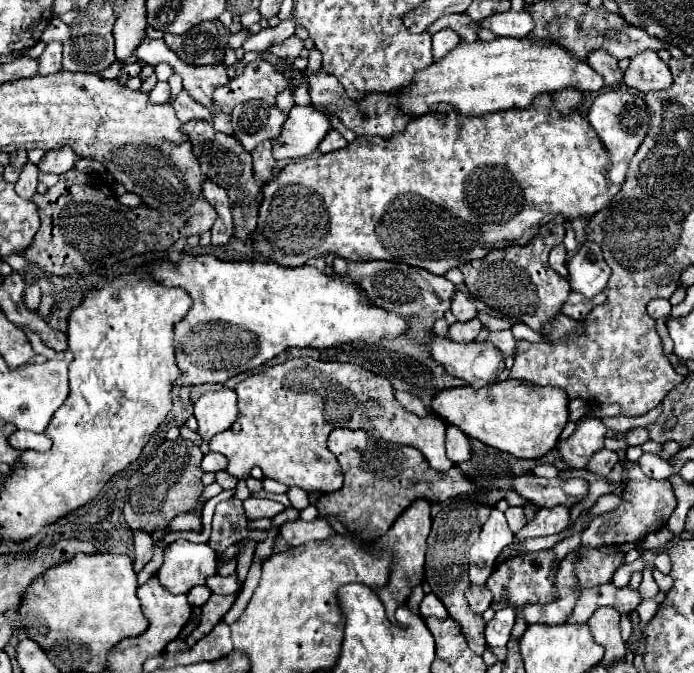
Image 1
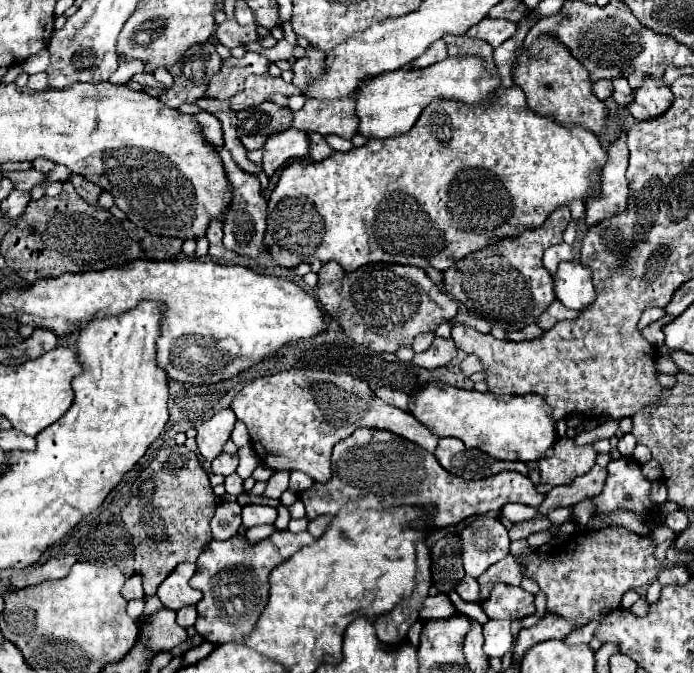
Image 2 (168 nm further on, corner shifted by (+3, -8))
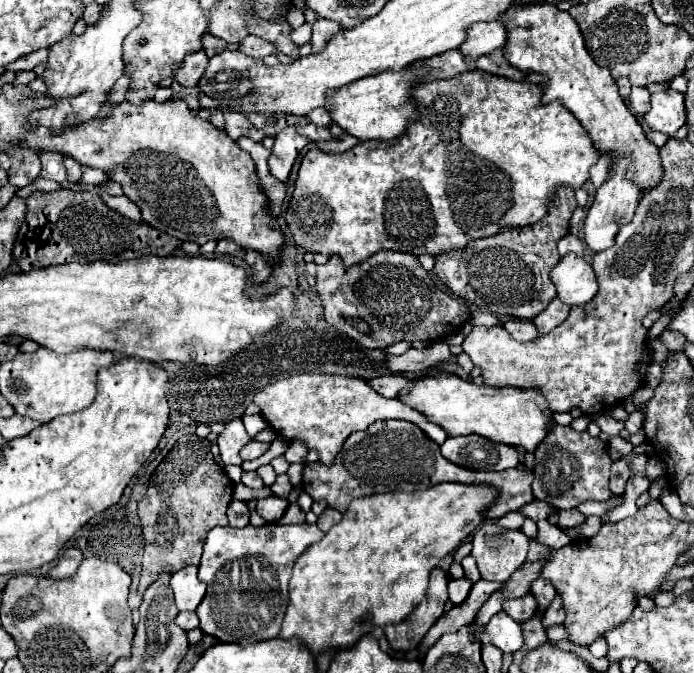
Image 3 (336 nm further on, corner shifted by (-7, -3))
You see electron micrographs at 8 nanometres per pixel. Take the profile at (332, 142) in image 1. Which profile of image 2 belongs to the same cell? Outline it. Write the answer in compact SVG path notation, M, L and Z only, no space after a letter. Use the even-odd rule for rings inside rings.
M309 133L309 157L311 157L313 161L323 161L323 159L327 159L331 153L333 153L333 151L331 151L331 147L327 145L325 137L321 137L321 135L317 135L317 133Z

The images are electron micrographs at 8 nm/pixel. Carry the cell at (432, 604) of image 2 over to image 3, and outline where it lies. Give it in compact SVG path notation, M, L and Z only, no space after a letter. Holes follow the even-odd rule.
M461 578L461 580L451 580L449 582L449 600L457 606L457 604L461 604L465 598L467 598L467 594L469 594L469 590L471 590L471 582L467 582L465 578Z

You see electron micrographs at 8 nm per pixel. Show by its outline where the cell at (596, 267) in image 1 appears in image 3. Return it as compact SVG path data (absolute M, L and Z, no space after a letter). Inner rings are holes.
M575 254L561 258L561 264L551 272L551 282L557 286L557 298L571 306L587 304L599 288L591 264Z

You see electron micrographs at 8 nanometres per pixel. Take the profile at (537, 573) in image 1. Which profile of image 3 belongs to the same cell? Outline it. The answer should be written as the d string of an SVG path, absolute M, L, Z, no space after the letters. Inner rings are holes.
M525 594L525 596L519 596L519 598L511 598L503 604L503 610L515 618L517 622L523 622L523 620L529 620L535 610L537 610L537 600L531 596L531 594Z

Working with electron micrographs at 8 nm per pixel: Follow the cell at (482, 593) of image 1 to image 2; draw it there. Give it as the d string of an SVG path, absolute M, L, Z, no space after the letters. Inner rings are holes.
M465 575L461 579L461 583L457 585L457 593L461 595L463 601L477 601L477 597L479 597L479 583L477 583L477 579Z

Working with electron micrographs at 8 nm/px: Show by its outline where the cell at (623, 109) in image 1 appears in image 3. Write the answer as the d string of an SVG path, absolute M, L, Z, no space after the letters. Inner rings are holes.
M619 158L607 180L597 188L597 194L595 194L595 200L591 204L591 208L587 210L587 218L585 218L585 242L587 246L593 250L593 252L599 252L599 250L607 250L611 248L613 244L613 238L615 238L615 232L619 232L619 228L627 222L631 222L631 216L635 214L635 208L639 204L639 186L635 182L631 182L629 178L625 178L625 172L627 172L627 166L631 164L633 160L631 158Z

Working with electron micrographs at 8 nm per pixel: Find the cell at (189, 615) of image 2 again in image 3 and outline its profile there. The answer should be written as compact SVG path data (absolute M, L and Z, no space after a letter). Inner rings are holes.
M179 612L177 624L179 624L183 630L193 630L193 628L199 628L199 618L197 618L195 612Z

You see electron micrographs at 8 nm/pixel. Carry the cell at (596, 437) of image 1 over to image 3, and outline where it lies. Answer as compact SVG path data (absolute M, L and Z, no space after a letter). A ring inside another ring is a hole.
M555 424L543 444L535 450L535 460L535 498L551 502L557 510L569 510L587 500L605 502L617 498L617 494L609 490L609 470L613 460L601 438L593 438L587 432L575 432L571 426Z

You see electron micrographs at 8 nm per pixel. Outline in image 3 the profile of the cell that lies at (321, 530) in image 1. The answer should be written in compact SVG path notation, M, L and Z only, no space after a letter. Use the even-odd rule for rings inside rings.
M249 524L243 528L213 528L207 534L199 564L199 580L207 584L207 594L195 610L201 620L201 630L221 642L239 644L277 638L289 604L287 584L291 580L291 568L295 560L323 536L325 534L315 524L265 524L261 528Z

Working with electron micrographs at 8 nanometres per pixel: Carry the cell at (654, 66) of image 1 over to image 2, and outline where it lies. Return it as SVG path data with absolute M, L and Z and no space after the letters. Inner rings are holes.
M645 77L643 85L633 91L633 103L627 107L627 111L637 121L649 121L651 117L661 117L665 109L673 103L671 89L661 81L653 77Z

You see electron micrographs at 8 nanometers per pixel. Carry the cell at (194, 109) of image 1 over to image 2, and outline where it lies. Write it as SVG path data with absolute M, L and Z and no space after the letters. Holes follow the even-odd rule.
M203 111L203 113L195 115L195 119L201 125L201 131L205 133L207 141L213 143L215 147L221 147L223 145L223 131L221 131L221 123L217 121L217 117Z

